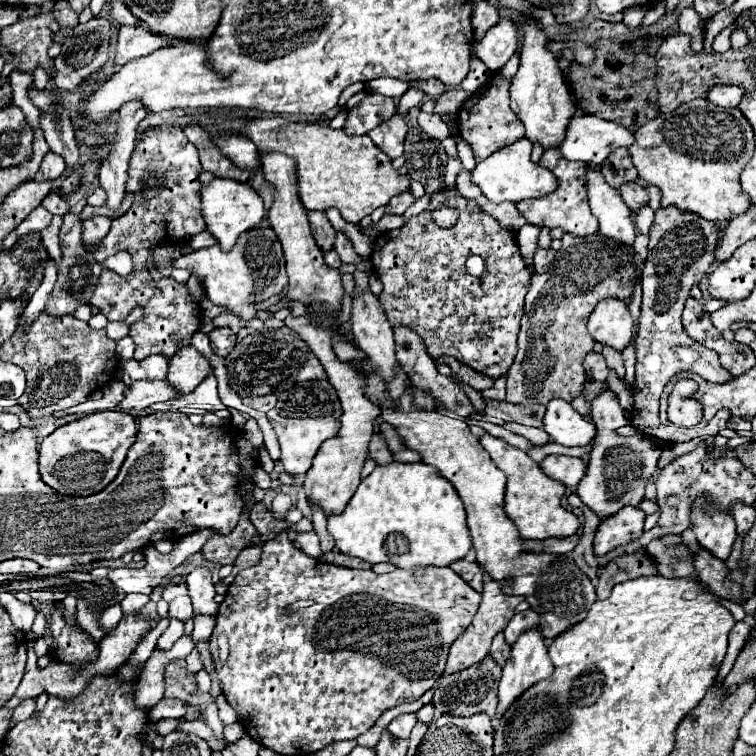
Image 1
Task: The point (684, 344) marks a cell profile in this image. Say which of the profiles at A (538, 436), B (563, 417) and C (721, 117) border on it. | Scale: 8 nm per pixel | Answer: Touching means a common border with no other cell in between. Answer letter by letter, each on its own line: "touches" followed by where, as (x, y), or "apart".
A: apart
B: apart
C: touches (688, 212)

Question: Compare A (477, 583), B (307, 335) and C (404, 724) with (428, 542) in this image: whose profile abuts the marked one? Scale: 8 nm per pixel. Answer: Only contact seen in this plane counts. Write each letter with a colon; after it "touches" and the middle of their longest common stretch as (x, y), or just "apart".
A: touches (455, 561)
B: touches (347, 502)
C: apart

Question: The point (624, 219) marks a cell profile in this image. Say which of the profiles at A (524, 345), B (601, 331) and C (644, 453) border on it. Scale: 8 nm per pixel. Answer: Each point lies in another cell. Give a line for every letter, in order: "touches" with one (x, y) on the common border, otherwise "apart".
A: touches (614, 239)
B: apart
C: apart

